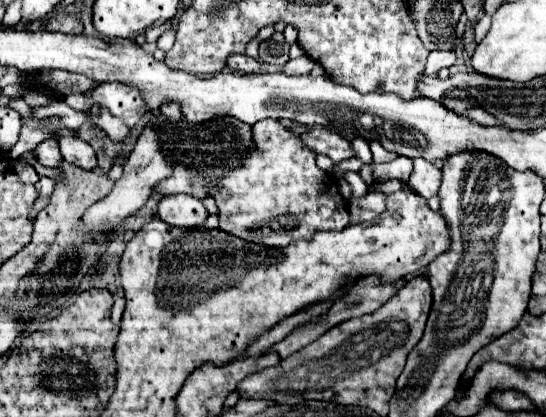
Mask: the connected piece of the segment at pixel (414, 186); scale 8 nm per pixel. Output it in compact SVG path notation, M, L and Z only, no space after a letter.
M422 158L414 160L414 172L408 180L408 186L412 192L420 194L422 198L432 198L438 194L440 180L442 180L442 174L434 164L430 164Z

